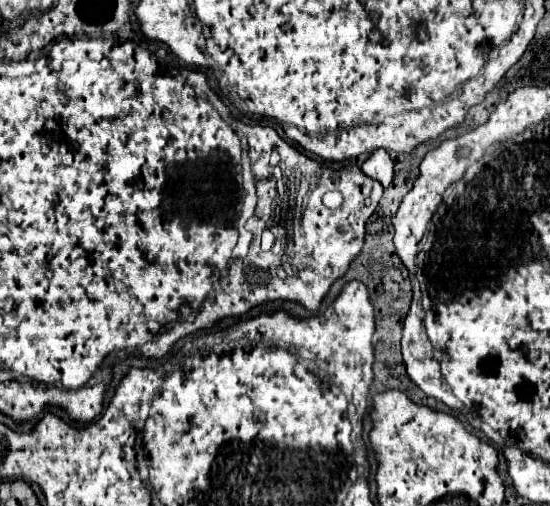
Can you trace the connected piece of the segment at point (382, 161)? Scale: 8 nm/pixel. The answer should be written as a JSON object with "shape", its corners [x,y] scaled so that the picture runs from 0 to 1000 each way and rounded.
{"shape":[[[684,296],[673,304],[673,312],[658,324],[658,340],[673,352],[684,352],[698,372],[713,360],[716,348],[716,324],[702,296]]]}

